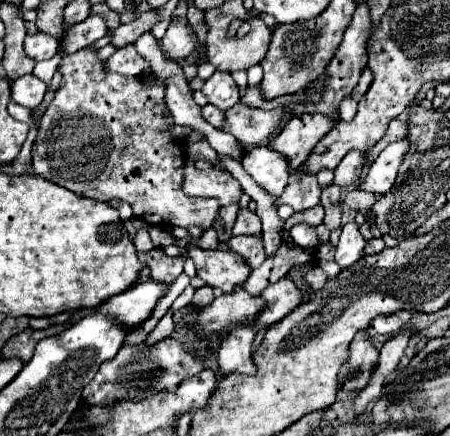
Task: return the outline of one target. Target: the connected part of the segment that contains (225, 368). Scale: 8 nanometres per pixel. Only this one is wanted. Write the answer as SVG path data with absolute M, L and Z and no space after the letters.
M239 327L235 333L227 335L227 339L219 345L217 359L223 377L233 373L253 375L257 371L253 363L253 337L255 331L251 331L249 327Z

